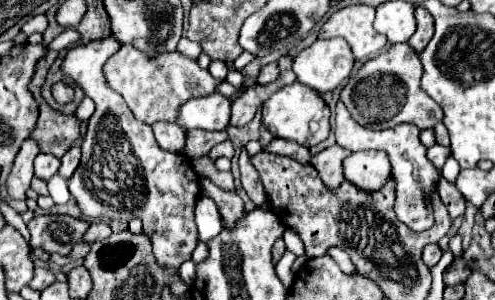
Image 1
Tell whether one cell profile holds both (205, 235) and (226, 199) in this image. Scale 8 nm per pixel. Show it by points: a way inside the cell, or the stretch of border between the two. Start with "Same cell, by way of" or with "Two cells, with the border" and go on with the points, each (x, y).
Two cells, with the border (201, 193), (216, 202), (224, 222)

